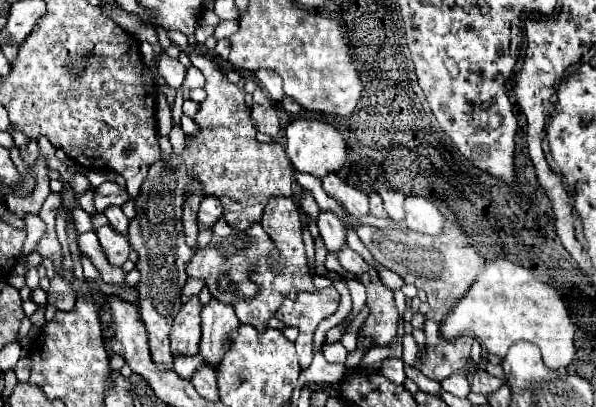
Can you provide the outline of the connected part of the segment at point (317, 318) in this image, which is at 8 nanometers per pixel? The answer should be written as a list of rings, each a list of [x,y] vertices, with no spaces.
[[[329,286],[317,292],[301,292],[295,300],[285,298],[281,304],[281,310],[277,310],[275,318],[281,320],[287,326],[295,326],[299,330],[299,336],[295,340],[295,348],[299,354],[301,368],[309,368],[315,346],[313,346],[313,332],[319,326],[321,320],[331,316],[339,306],[339,292]]]

